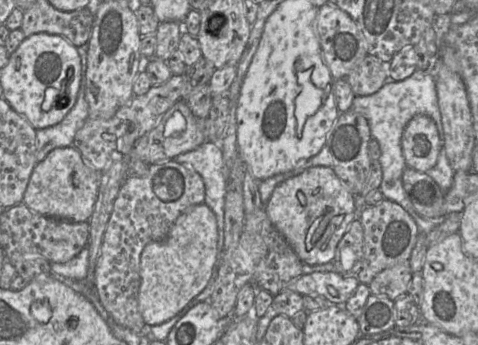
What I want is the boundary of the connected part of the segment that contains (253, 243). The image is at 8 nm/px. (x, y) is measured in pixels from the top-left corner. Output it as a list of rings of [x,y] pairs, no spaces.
[[[265,209],[245,214],[243,231],[236,245],[225,253],[209,302],[219,318],[230,317],[244,285],[259,286],[275,296],[285,289],[286,284],[303,275],[302,268],[303,262],[272,225]]]

